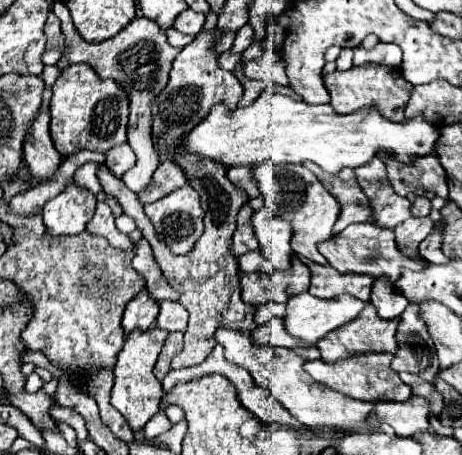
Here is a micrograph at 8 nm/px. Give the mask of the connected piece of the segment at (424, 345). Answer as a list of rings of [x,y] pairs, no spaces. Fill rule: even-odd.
[[[404,312],[396,332],[398,352],[392,360],[392,370],[412,372],[428,382],[438,376],[438,358],[434,342],[428,334],[428,326],[420,318],[420,312]]]

